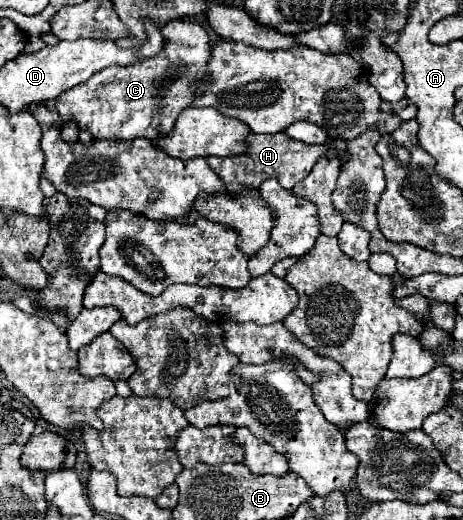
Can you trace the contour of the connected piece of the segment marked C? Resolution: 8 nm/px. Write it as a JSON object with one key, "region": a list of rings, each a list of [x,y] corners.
{"region":[[[191,19],[169,21],[161,29],[161,35],[165,45],[155,57],[137,61],[133,65],[111,65],[101,69],[87,83],[69,89],[69,93],[57,97],[55,103],[47,101],[45,105],[55,109],[63,123],[73,117],[79,127],[87,127],[95,139],[131,141],[145,137],[153,141],[159,133],[169,133],[179,113],[193,101],[195,89],[191,83],[209,81],[205,67],[211,57],[211,45],[207,31]]]}

